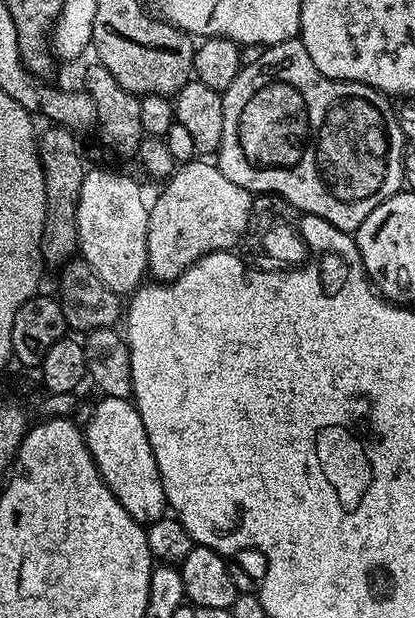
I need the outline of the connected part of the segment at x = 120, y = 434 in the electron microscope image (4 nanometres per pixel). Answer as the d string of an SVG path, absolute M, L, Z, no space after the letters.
M106 396L98 400L100 402L92 408L87 426L85 425L91 458L97 464L99 475L105 480L109 492L117 496L121 508L125 508L125 512L129 512L135 522L155 522L168 513L169 507L165 488L161 484L161 472L157 468L157 460L145 432L145 424L141 424L141 416L134 401Z

